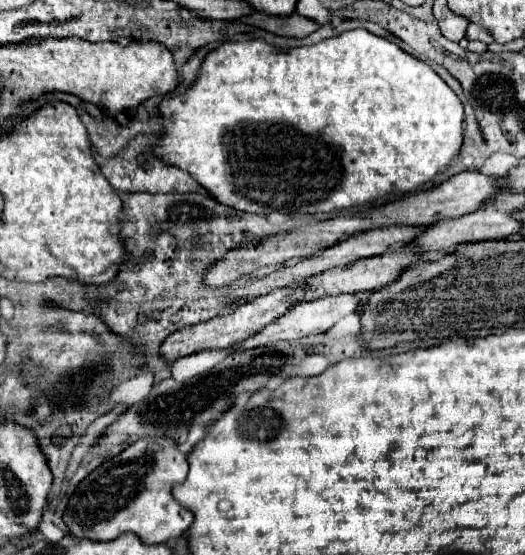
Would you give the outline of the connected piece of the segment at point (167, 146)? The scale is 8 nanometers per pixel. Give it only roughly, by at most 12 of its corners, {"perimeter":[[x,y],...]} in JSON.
{"perimeter":[[365,28],[225,42],[155,152],[253,214],[417,192],[463,104]]}

